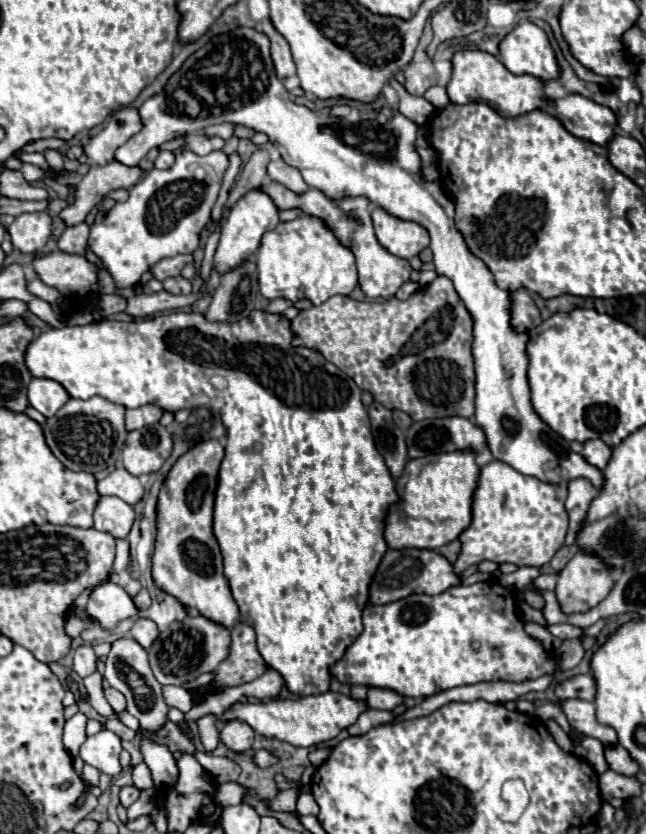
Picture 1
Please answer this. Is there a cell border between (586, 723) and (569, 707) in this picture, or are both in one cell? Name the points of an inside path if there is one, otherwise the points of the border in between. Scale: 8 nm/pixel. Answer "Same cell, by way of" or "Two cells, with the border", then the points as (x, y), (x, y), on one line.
Same cell, by way of (581, 715)

